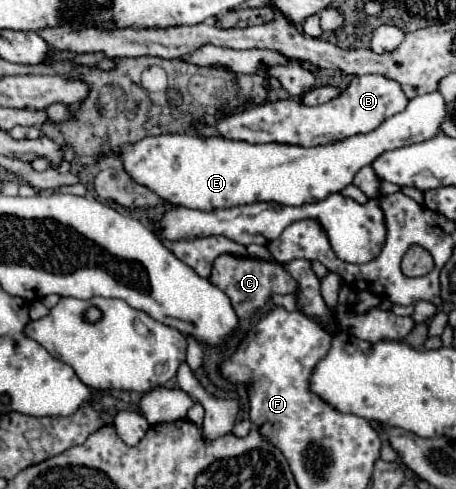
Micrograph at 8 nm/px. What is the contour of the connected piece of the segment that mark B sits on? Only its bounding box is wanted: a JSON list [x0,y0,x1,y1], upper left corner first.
[213,75,409,147]

